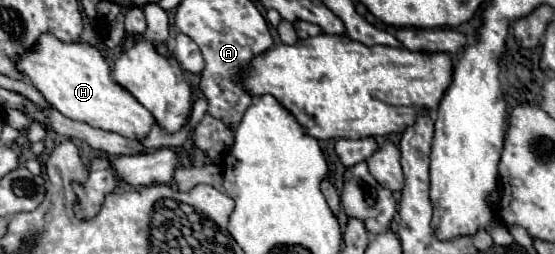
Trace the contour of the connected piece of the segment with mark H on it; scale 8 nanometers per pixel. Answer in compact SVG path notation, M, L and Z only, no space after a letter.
M41 34L41 38L17 58L17 70L29 78L29 82L55 110L71 120L117 132L131 140L141 140L155 124L151 112L111 80L109 66L95 46L81 42L61 42L53 34Z

